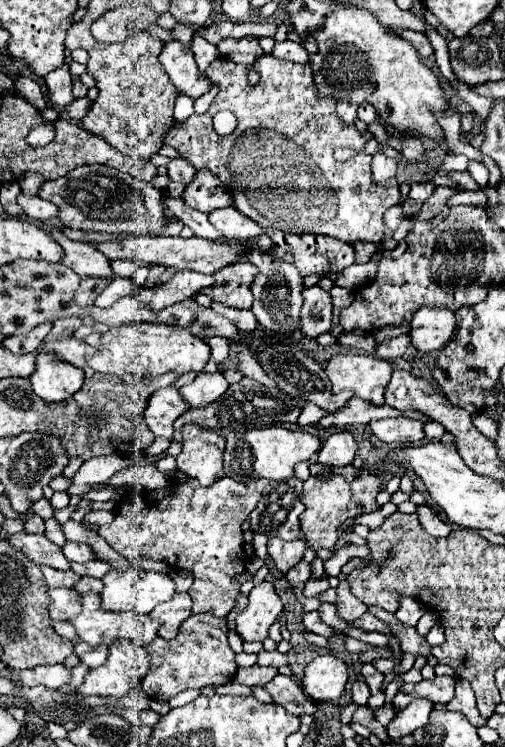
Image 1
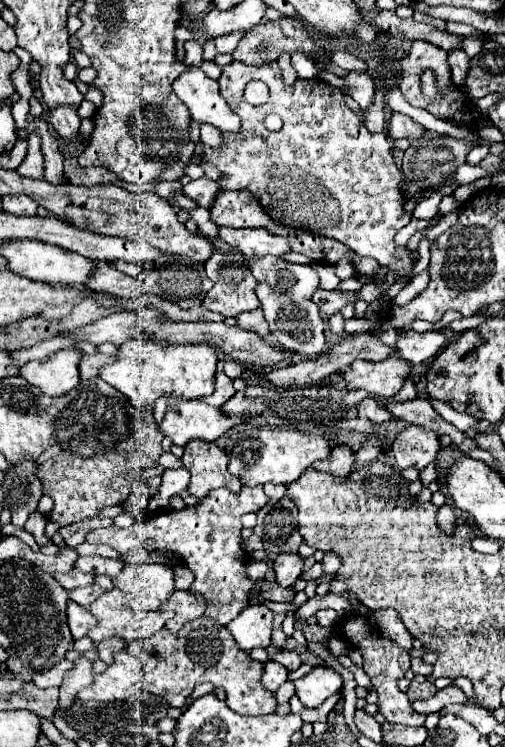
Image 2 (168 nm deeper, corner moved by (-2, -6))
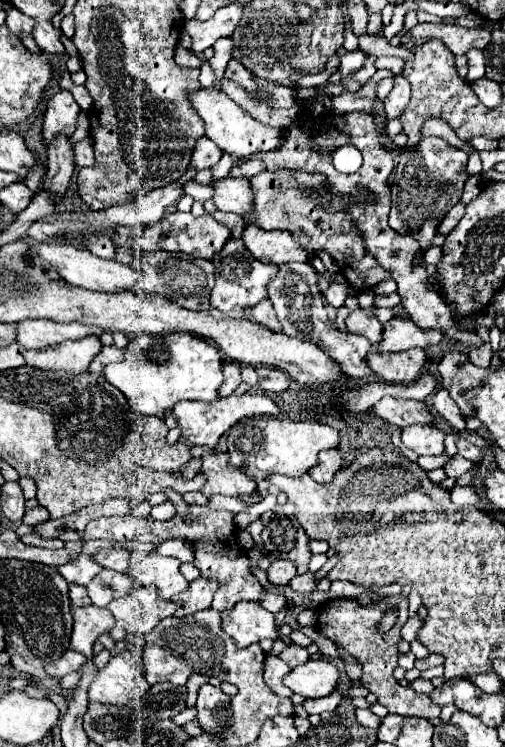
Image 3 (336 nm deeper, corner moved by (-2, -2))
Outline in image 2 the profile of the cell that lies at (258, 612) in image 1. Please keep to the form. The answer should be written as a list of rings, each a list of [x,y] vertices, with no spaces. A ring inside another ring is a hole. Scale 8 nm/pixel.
[[[264,604],[246,606],[232,622],[226,624],[226,628],[234,636],[236,644],[246,652],[256,646],[268,648],[272,642],[272,618],[272,610]]]

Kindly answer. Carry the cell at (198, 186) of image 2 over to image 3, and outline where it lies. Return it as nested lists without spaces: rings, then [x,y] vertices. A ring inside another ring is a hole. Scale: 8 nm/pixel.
[[[222,178],[212,182],[212,202],[222,212],[246,214],[252,208],[252,192],[246,178]]]

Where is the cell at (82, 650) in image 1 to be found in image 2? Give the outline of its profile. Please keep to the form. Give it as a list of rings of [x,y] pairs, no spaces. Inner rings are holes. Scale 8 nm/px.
[[[110,638],[110,640],[104,640],[96,646],[100,660],[106,662],[106,664],[112,664],[112,654],[118,652],[118,650],[124,650],[124,648],[126,648],[126,644],[122,642],[122,638]]]

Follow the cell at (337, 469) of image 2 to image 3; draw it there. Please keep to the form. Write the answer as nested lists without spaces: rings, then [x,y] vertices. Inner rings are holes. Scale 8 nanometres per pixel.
[[[332,448],[332,450],[322,450],[318,454],[318,462],[316,466],[310,468],[310,476],[320,482],[320,484],[326,484],[334,478],[334,474],[344,468],[346,462],[344,462],[344,454],[338,450],[338,448]]]

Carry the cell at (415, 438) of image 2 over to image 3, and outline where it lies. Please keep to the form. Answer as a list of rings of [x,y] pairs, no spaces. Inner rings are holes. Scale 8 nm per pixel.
[[[406,426],[402,430],[402,442],[420,456],[436,456],[444,452],[444,432],[436,426]]]

